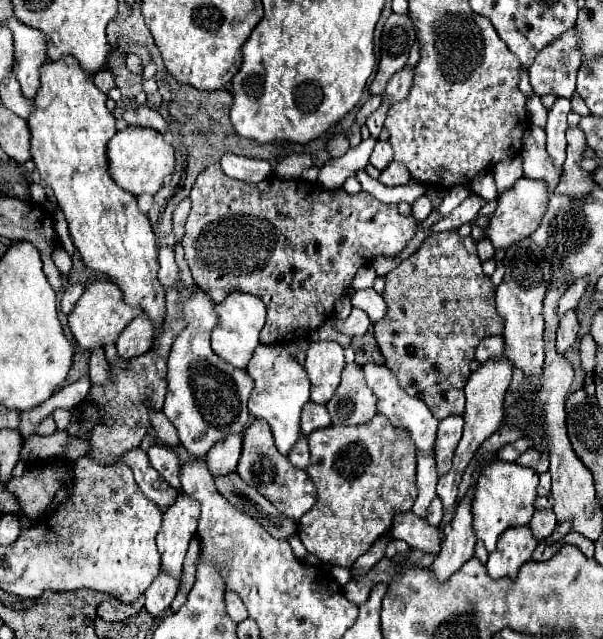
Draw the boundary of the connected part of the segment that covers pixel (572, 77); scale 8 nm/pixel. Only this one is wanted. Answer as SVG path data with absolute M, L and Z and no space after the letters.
M570 29L562 33L550 47L544 47L534 63L530 65L530 85L536 95L556 95L556 97L572 97L576 91L576 71L580 69L580 55L578 55L578 31Z

